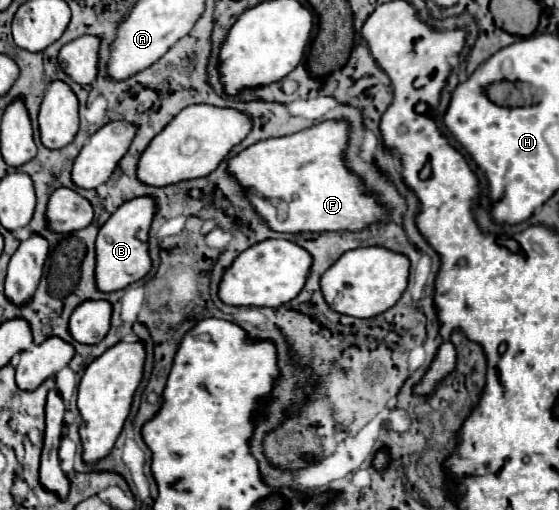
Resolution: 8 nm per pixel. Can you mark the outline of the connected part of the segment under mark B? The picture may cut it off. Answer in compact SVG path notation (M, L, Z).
M138 197L118 207L110 219L100 227L96 237L96 289L102 293L124 289L140 281L150 271L148 255L148 231L154 219L154 201L150 197Z

